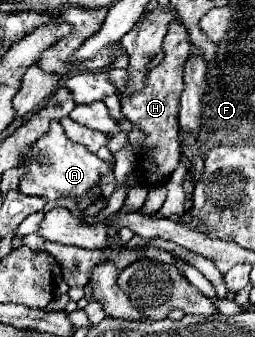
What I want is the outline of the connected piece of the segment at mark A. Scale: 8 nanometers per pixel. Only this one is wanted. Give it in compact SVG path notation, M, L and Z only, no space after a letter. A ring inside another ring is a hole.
M52 122L50 124L50 132L38 140L36 148L44 154L42 162L24 162L26 166L26 176L20 182L20 192L28 194L28 196L40 196L48 202L56 202L58 198L70 196L70 198L80 198L80 196L88 196L88 192L92 188L96 188L102 180L102 176L106 176L112 170L112 164L100 160L94 152L88 152L82 144L72 142L60 122Z

